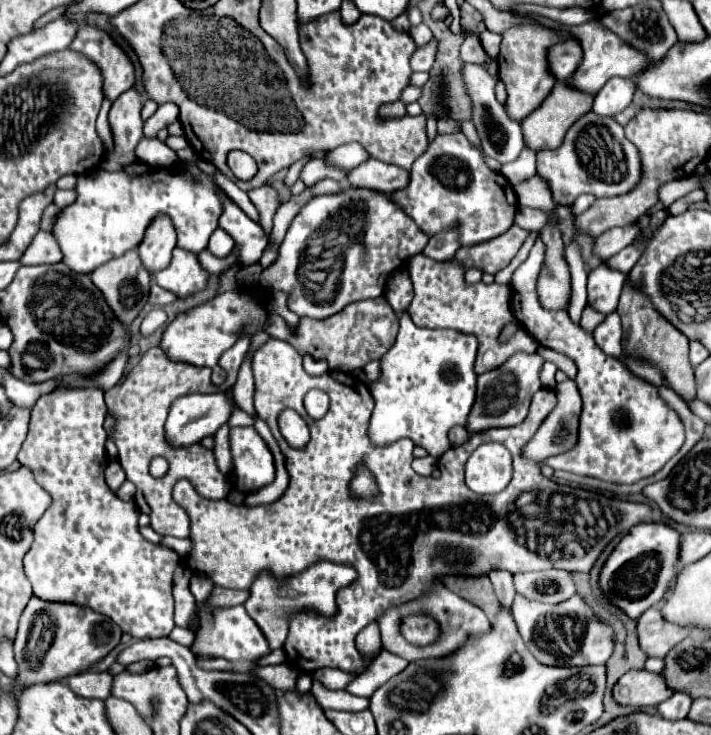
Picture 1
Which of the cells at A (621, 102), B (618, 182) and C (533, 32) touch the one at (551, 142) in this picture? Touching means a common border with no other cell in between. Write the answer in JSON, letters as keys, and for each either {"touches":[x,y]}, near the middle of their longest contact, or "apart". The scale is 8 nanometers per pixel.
{"A":{"touches":[592,102]},"B":{"touches":[564,134]},"C":{"touches":[540,104]}}

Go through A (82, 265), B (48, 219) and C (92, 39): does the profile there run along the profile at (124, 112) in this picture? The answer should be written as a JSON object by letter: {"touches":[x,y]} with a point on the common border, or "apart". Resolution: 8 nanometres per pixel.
{"A":{"touches":[111,171]},"B":"apart","C":{"touches":[122,92]}}

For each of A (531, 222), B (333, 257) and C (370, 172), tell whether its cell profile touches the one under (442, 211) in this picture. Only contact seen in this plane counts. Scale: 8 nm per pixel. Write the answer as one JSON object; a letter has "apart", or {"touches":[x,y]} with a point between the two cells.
{"A":{"touches":[514,215]},"B":{"touches":[408,215]},"C":{"touches":[405,187]}}

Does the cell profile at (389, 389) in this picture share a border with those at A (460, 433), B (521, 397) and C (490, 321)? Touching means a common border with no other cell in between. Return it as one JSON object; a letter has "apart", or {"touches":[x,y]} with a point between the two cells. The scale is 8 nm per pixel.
{"A":{"touches":[450,429]},"B":{"touches":[474,401]},"C":{"touches":[452,329]}}

